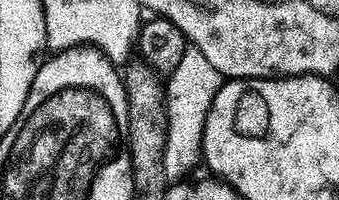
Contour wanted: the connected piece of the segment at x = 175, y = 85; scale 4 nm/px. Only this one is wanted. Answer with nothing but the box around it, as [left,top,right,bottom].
[164,47,223,182]

